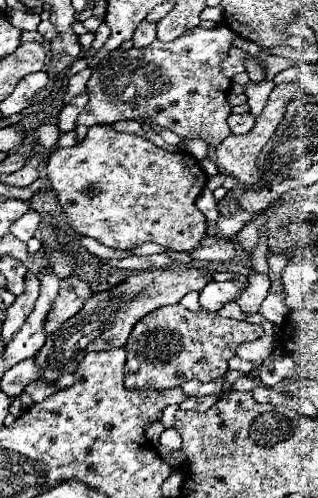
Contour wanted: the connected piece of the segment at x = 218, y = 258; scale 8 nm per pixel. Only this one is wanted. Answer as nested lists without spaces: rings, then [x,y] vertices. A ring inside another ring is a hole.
[[[205,238],[201,246],[197,246],[191,252],[193,258],[197,260],[207,260],[207,262],[217,262],[217,264],[225,264],[231,262],[235,258],[235,244],[231,240],[213,240],[213,238]]]

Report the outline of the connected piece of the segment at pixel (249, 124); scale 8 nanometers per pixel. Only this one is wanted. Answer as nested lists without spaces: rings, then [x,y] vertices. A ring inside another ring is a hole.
[[[231,114],[229,116],[229,128],[231,128],[231,134],[247,134],[255,124],[255,118],[251,114],[243,114],[243,116],[235,116]]]

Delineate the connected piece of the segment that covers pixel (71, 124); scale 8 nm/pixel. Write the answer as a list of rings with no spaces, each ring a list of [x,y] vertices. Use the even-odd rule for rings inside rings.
[[[81,94],[81,96],[73,98],[73,100],[61,110],[61,114],[59,114],[59,124],[57,124],[61,132],[71,132],[71,130],[77,128],[77,118],[79,118],[79,114],[81,114],[81,110],[85,108],[87,102],[89,102],[89,96],[87,96],[87,94]]]

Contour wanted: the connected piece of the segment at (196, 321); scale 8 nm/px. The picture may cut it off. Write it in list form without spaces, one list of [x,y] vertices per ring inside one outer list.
[[[183,304],[157,308],[133,326],[129,344],[125,344],[125,388],[167,390],[193,378],[199,382],[223,378],[227,372],[227,360],[235,356],[237,346],[261,336],[263,326],[223,318],[205,308],[197,312],[187,310]]]

